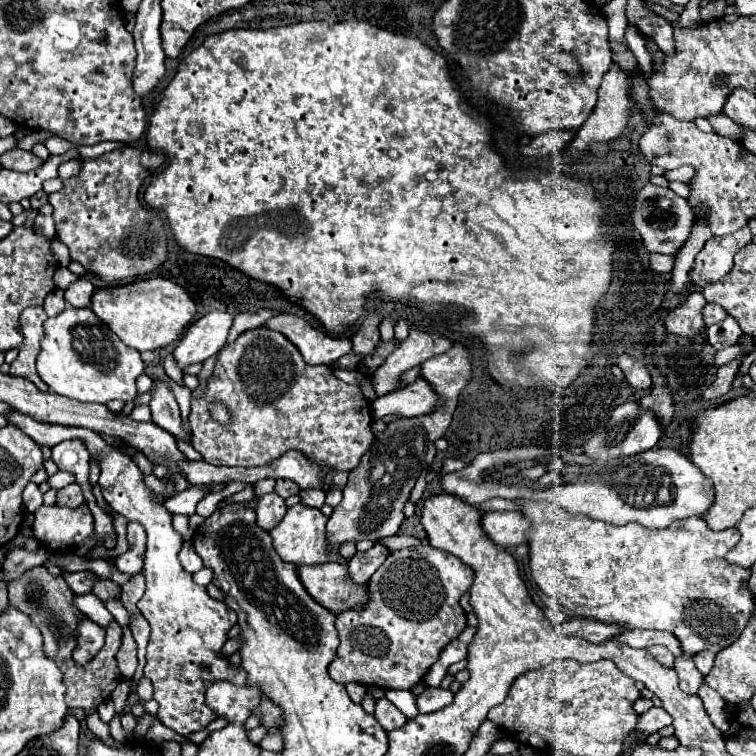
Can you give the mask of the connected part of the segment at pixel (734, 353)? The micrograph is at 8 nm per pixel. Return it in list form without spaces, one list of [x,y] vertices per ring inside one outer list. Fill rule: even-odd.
[[[737,345],[728,346],[725,349],[721,349],[717,352],[714,359],[714,365],[716,365],[715,368],[717,369],[723,364],[726,364],[743,355],[747,355],[753,350],[754,348],[748,351],[748,353],[742,353],[742,350]]]

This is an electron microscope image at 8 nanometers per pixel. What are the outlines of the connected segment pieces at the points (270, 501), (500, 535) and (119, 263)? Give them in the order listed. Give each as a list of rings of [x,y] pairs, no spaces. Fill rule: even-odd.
[[[272,491],[272,493],[266,493],[258,499],[258,507],[256,507],[256,515],[258,515],[258,525],[266,531],[270,531],[286,513],[286,503],[284,499]]]
[[[518,511],[484,513],[480,521],[484,533],[500,547],[514,547],[524,543],[528,521]]]
[[[120,147],[96,159],[84,159],[78,175],[66,179],[62,191],[48,197],[54,207],[56,235],[68,245],[72,261],[108,285],[142,277],[160,267],[168,257],[162,217],[156,211],[144,209],[138,201],[144,177],[150,177],[162,163],[164,155],[158,151]]]

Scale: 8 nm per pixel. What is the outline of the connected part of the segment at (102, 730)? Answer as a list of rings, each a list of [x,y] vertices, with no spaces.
[[[92,713],[92,715],[88,715],[88,719],[86,719],[86,723],[88,723],[88,729],[94,733],[94,735],[98,735],[100,739],[104,739],[106,743],[112,743],[112,745],[116,745],[116,747],[126,747],[126,745],[120,745],[120,743],[114,743],[114,739],[110,737],[110,731],[108,731],[108,725],[98,717],[98,713]]]

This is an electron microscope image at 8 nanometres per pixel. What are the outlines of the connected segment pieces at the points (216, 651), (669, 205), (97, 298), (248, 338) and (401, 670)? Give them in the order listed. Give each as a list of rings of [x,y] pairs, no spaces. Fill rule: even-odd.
[[[18,411],[10,415],[10,421],[40,445],[54,447],[64,439],[78,437],[88,445],[90,455],[100,455],[102,473],[98,483],[102,487],[104,499],[116,513],[124,515],[128,521],[140,523],[148,535],[148,551],[142,571],[146,579],[146,591],[138,601],[138,609],[152,627],[146,649],[144,675],[152,681],[154,699],[160,703],[158,719],[180,735],[190,735],[204,729],[210,721],[216,719],[216,713],[204,705],[204,691],[214,681],[232,681],[236,685],[246,683],[246,673],[242,673],[242,667],[232,667],[220,653],[222,645],[228,639],[228,631],[236,625],[236,613],[222,601],[210,599],[206,589],[192,581],[192,573],[188,573],[180,565],[178,551],[182,547],[182,537],[172,527],[172,515],[166,507],[158,505],[152,499],[150,489],[142,483],[142,471],[132,463],[128,455],[122,455],[118,449],[106,445],[106,441],[90,429],[42,425],[40,421],[20,415]],[[176,663],[184,663],[180,677],[176,677],[172,671]]]
[[[648,183],[646,187],[640,189],[640,193],[634,199],[634,213],[632,213],[632,223],[636,231],[642,235],[644,247],[650,253],[664,253],[664,255],[674,255],[676,249],[680,249],[694,225],[694,213],[688,205],[688,201],[674,191],[666,187],[658,187]]]
[[[164,277],[138,279],[128,285],[98,289],[92,297],[92,311],[132,349],[144,353],[166,347],[180,339],[184,327],[196,315],[194,299],[178,283]]]
[[[268,327],[244,331],[234,343],[226,345],[218,353],[214,373],[208,379],[206,399],[192,401],[188,423],[192,429],[192,447],[202,453],[204,461],[228,467],[268,465],[288,449],[298,449],[310,455],[312,461],[326,465],[330,463],[336,471],[352,471],[360,463],[360,457],[370,449],[374,439],[370,431],[372,407],[362,389],[334,377],[334,369],[330,365],[306,363],[298,347],[284,333]],[[210,399],[220,399],[234,413],[234,425],[230,425],[230,429],[222,429],[222,425],[212,421],[208,411]]]
[[[420,543],[410,549],[392,551],[382,567],[370,577],[370,601],[354,611],[342,611],[336,615],[336,629],[340,635],[340,647],[336,659],[330,663],[330,677],[342,685],[354,681],[380,689],[412,689],[418,685],[428,669],[438,661],[444,647],[454,641],[466,629],[466,613],[460,607],[460,597],[470,589],[474,581],[472,569],[458,557],[438,551],[428,543]]]

